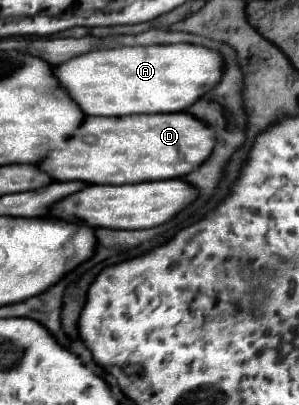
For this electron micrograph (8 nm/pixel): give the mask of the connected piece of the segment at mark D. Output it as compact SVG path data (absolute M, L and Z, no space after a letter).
M189 112L181 114L133 114L133 116L121 116L121 118L87 118L77 134L65 142L65 146L59 146L41 162L43 166L49 166L53 174L57 174L57 180L83 180L93 184L137 184L147 180L169 180L169 178L183 178L189 172L193 172L197 166L201 166L211 154L217 138L209 124L197 120Z

